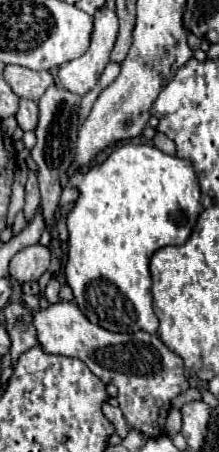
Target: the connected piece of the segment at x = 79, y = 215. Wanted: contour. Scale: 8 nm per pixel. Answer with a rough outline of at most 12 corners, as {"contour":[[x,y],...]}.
{"contour":[[126,143],[70,183],[66,279],[156,333],[154,251],[202,211],[190,161]]}

